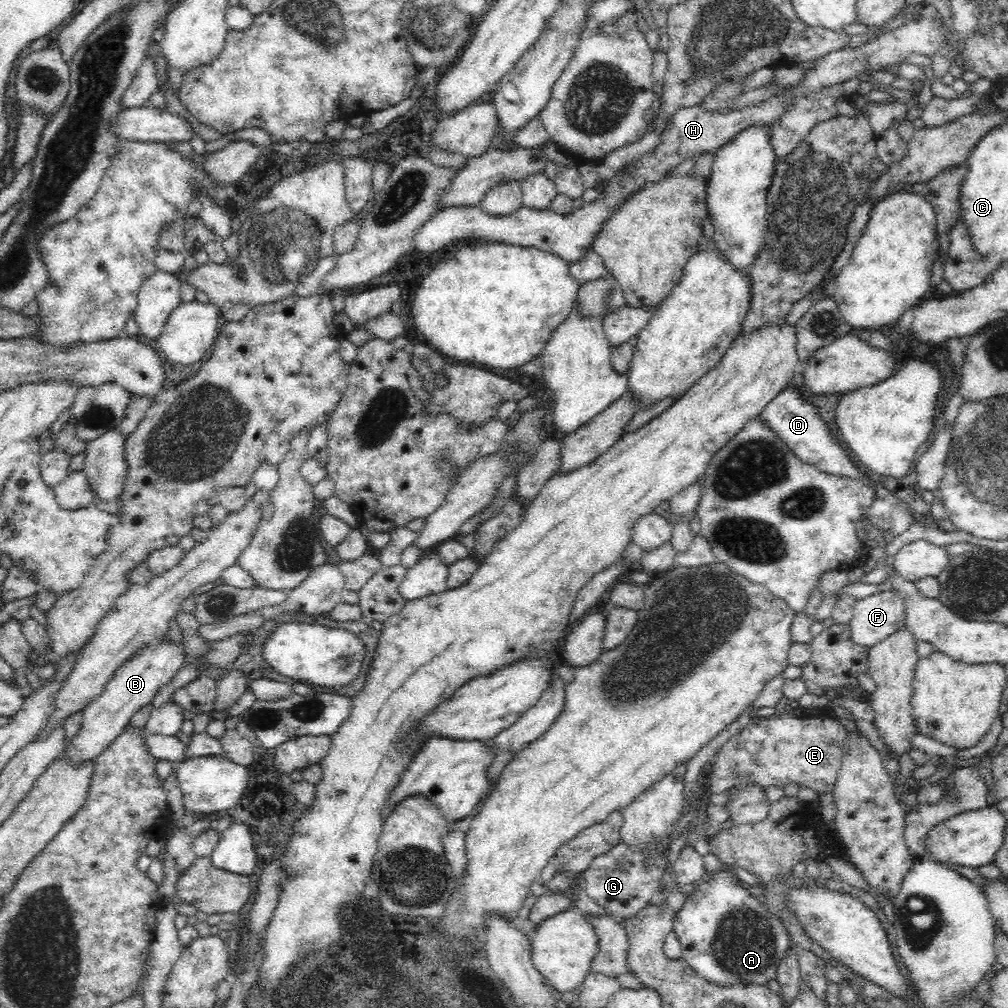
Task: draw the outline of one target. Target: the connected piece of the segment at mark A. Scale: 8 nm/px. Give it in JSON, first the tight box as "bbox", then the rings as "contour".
{"bbox":[672,870,791,987],"contour":[[[715,870],[710,872],[707,880],[702,880],[696,889],[684,900],[678,908],[673,920],[672,930],[683,948],[682,961],[688,963],[702,978],[720,986],[730,987],[730,984],[767,984],[772,978],[777,978],[780,960],[788,951],[791,942],[786,927],[775,914],[765,905],[750,895],[750,891],[742,886],[742,881],[731,870]]]}

